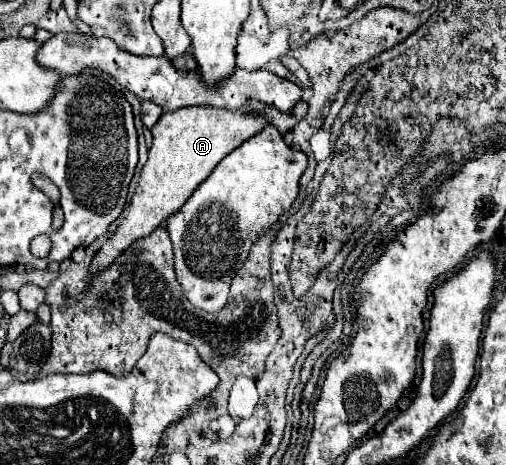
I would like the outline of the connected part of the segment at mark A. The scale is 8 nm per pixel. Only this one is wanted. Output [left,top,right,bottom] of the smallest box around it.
[90,101,308,273]

